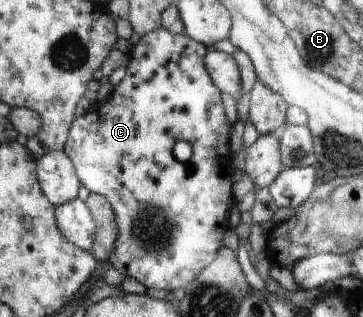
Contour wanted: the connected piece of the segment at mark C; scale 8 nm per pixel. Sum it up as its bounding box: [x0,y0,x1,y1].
[64,28,235,291]

